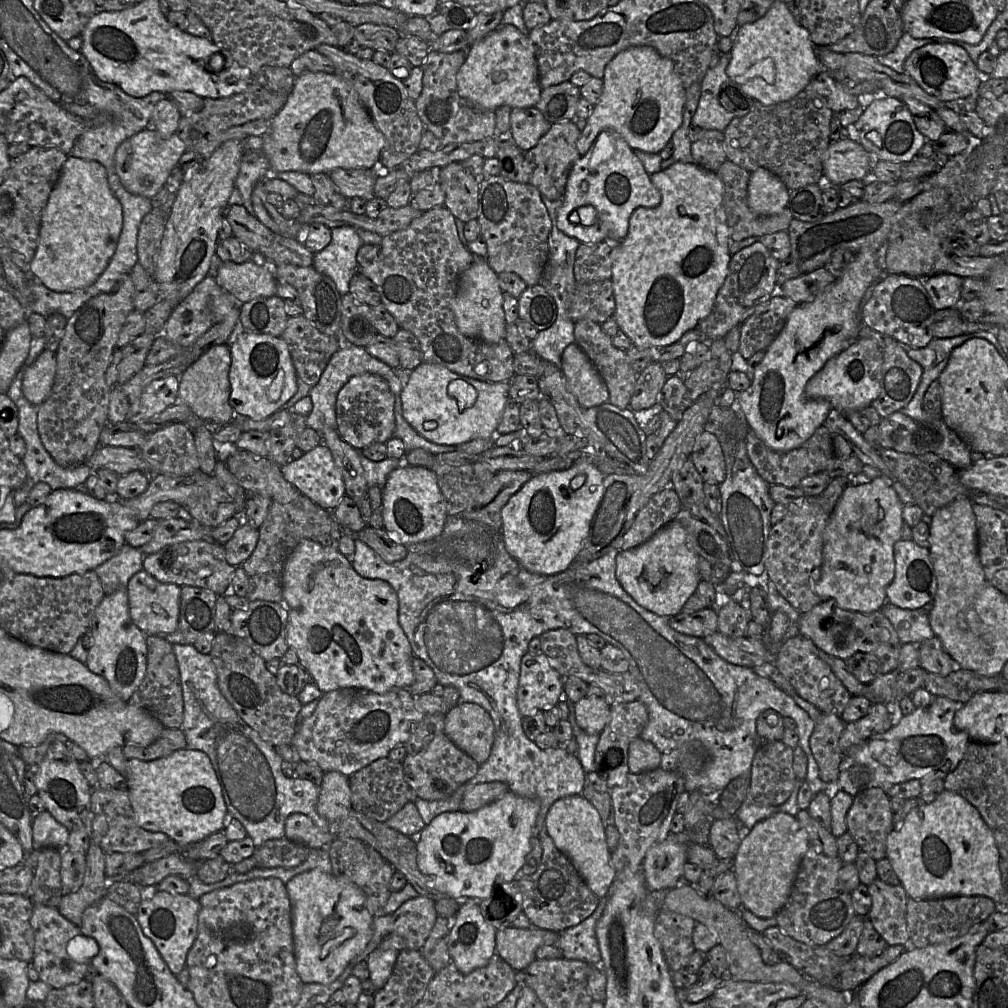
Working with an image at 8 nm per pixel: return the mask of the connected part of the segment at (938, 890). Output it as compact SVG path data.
M944 790L931 803L920 803L887 836L886 857L900 879L908 897L916 900L953 896L986 896L1000 902L1004 887L1000 855L993 832L979 811L962 796Z

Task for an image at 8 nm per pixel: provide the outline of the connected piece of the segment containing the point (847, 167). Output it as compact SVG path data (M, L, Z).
M841 138L831 141L823 156L823 175L834 187L851 180L867 181L874 161L860 142Z

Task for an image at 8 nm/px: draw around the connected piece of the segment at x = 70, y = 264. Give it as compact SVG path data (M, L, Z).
M69 155L42 212L38 246L30 271L43 285L57 292L89 287L103 273L115 253L122 222L122 205L110 189L105 167L97 161Z

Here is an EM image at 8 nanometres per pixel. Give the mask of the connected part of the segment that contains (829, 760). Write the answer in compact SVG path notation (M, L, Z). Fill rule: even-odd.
M821 712L815 721L809 746L819 768L822 781L837 781L840 771L846 766L845 756L839 747L839 739L846 723L841 716Z

